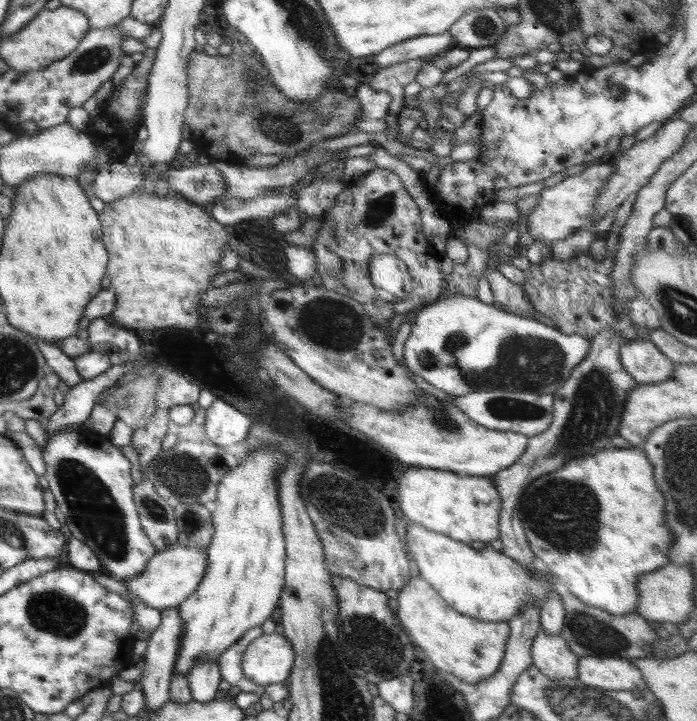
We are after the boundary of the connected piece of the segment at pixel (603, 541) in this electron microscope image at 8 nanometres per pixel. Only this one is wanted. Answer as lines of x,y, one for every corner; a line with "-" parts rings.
640,447
602,449
594,454
578,457
567,462
562,468
536,478
524,490
519,502
519,518
528,540
530,549
536,559
546,565
554,574
564,593
572,593
587,605
598,607
617,616
634,613
638,610
638,579
640,575
668,565
667,553
671,544
672,530
665,526
664,498
652,480
652,463
648,460
644,449

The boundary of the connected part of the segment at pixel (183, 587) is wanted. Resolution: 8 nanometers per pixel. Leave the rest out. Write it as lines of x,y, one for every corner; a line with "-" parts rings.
176,544
162,552
157,551
142,573
122,581
126,586
126,592
142,600
144,606
162,611
166,608
178,607
198,588
206,573
206,566
207,557
204,549
200,551

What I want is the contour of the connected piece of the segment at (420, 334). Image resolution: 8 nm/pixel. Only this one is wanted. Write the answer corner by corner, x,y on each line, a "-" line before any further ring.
443,295
413,314
415,320
404,344
405,364
411,372
422,376
450,396
462,396
475,390
496,389
553,394
590,349
590,340
580,334
564,334
552,324
543,323
530,316
498,310
493,304
485,304
473,296

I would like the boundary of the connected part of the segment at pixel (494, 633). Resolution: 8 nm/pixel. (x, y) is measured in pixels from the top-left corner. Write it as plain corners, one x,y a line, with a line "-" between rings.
410,576
404,581
396,600
398,610
395,616
399,626
436,668
468,683
478,683
498,671
510,637
506,621
482,621
457,612
421,576

